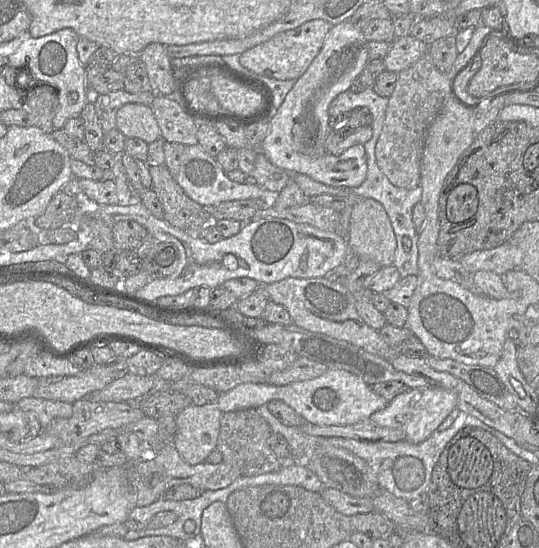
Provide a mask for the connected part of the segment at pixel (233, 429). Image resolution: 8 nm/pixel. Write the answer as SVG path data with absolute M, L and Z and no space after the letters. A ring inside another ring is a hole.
M256 409L225 412L220 417L220 431L216 449L222 454L223 462L240 471L241 476L257 476L277 472L284 465L272 452L268 439L272 430Z

